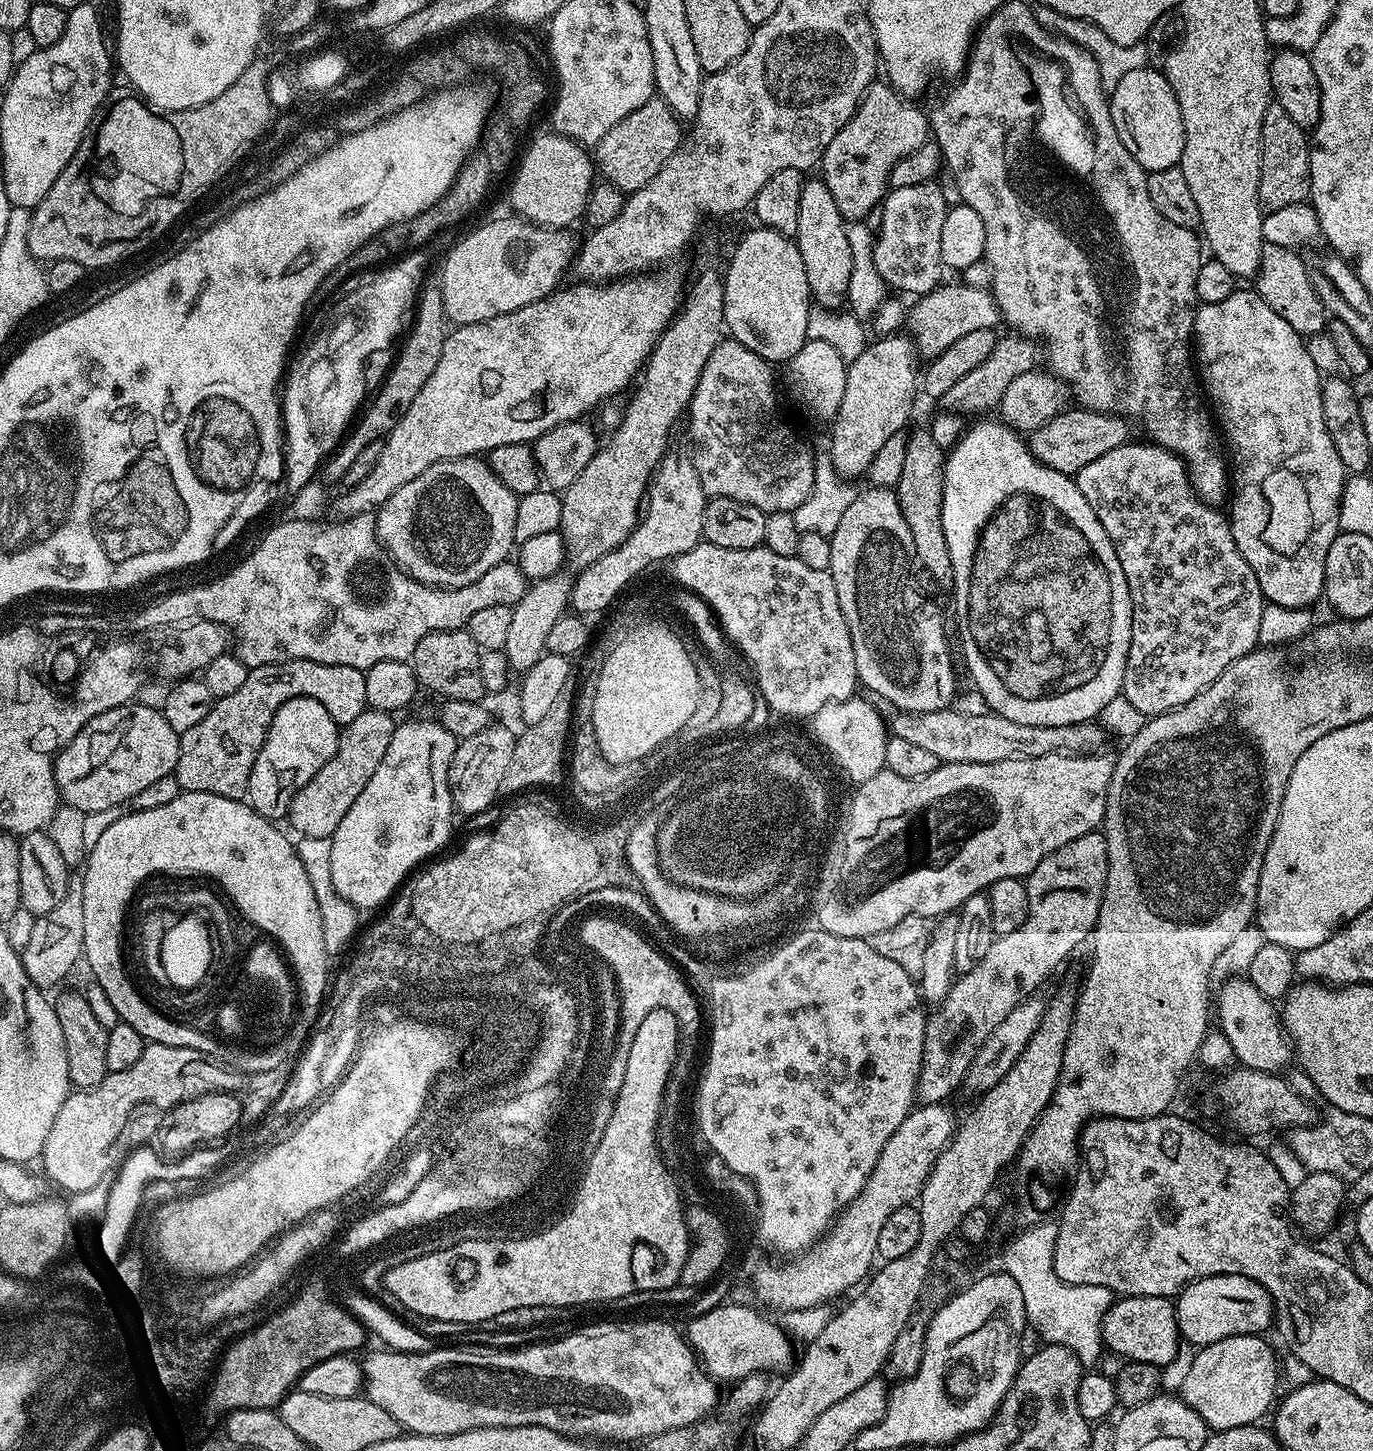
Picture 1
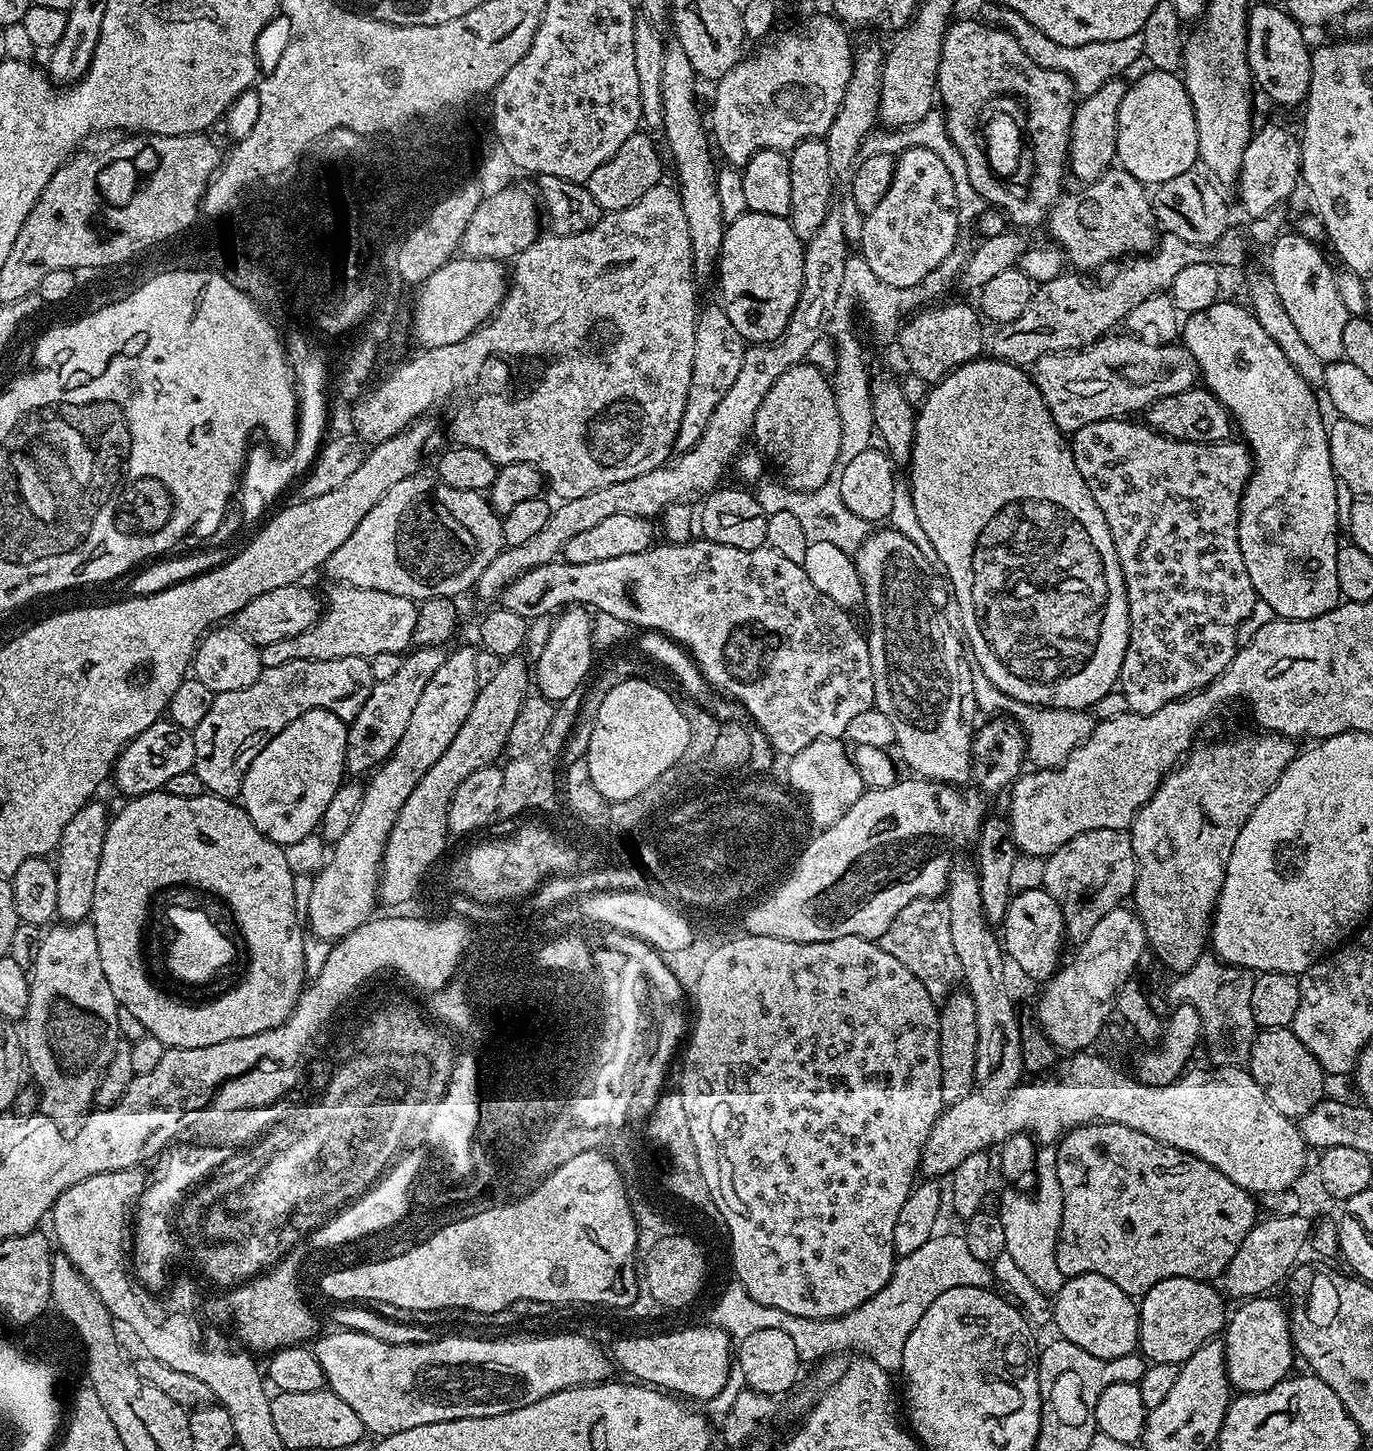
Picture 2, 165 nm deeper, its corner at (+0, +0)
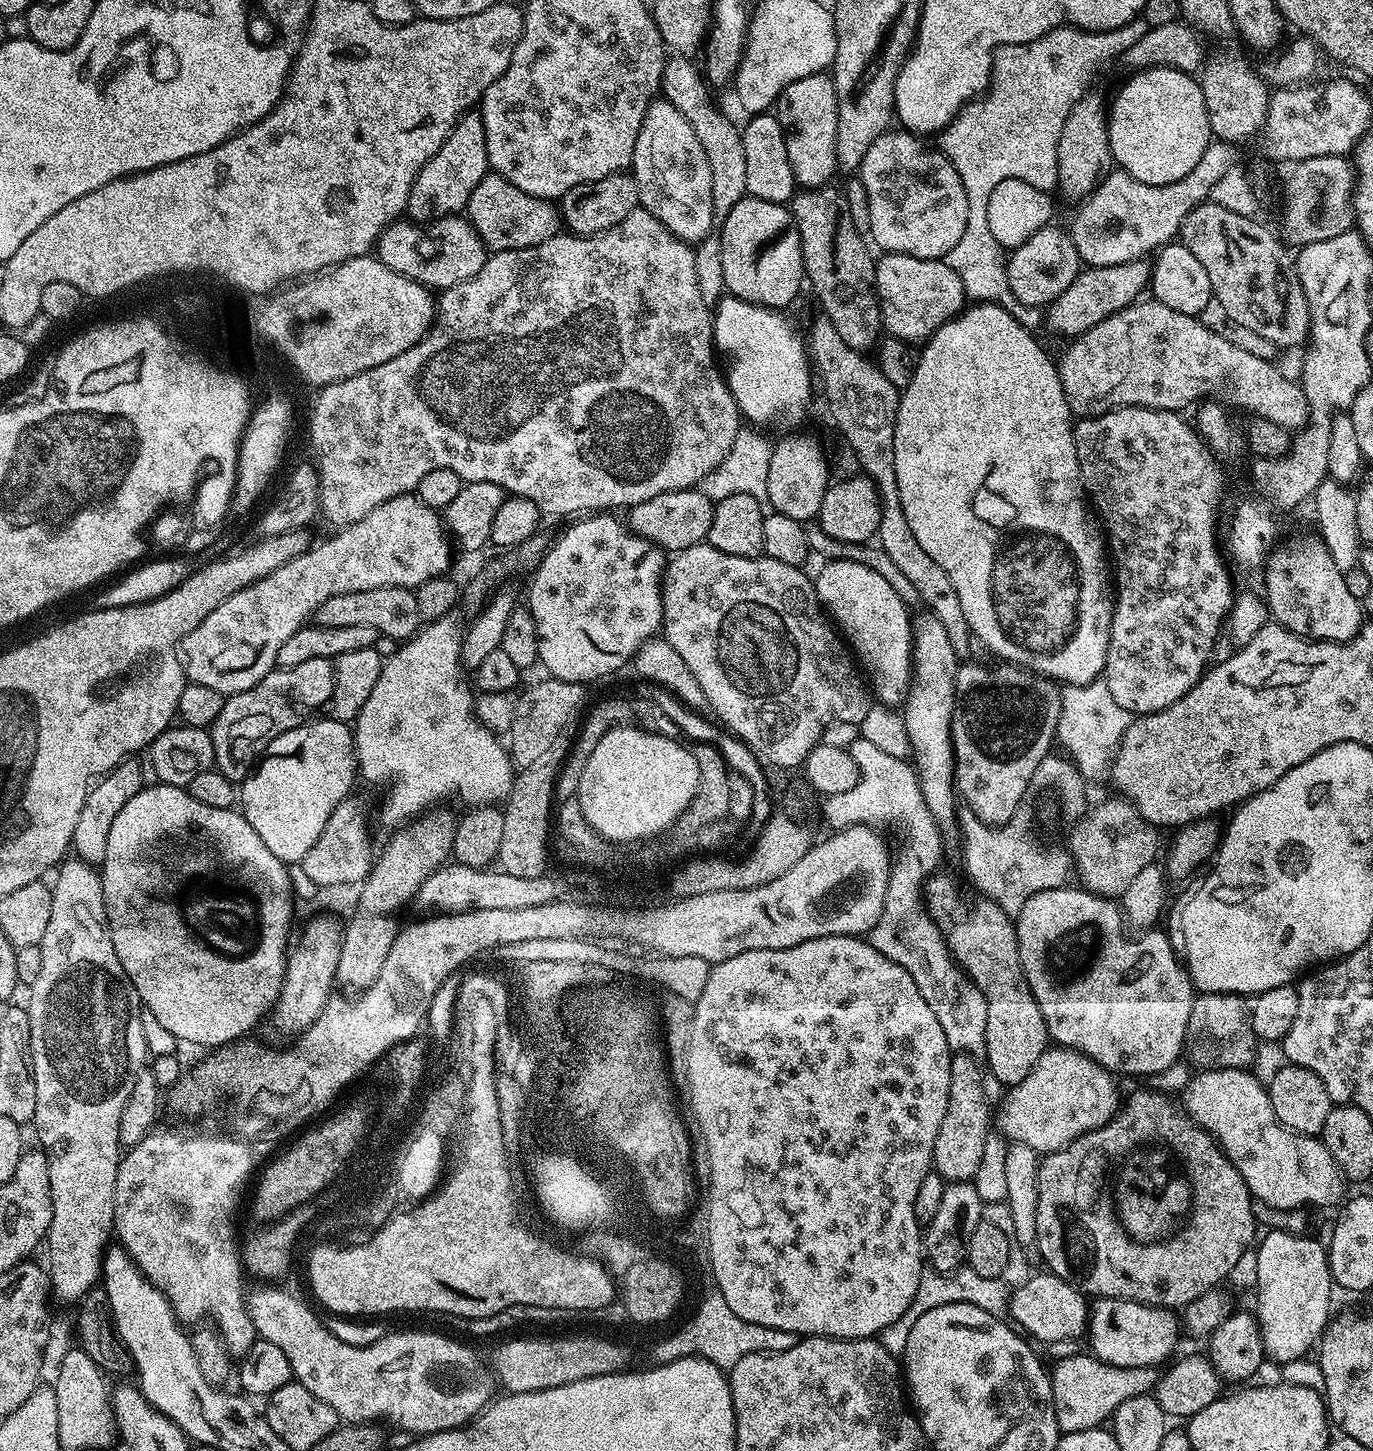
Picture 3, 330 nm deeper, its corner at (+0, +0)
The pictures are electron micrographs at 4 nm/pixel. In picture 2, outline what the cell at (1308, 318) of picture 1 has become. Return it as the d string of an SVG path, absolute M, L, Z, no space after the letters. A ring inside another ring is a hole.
M1281 234L1270 245L1272 257L1268 260L1266 271L1278 289L1282 306L1286 306L1286 314L1290 314L1298 334L1302 334L1302 342L1306 342L1320 360L1331 362L1343 357L1342 330L1350 315L1338 294L1337 273L1328 265L1320 246L1299 234Z

